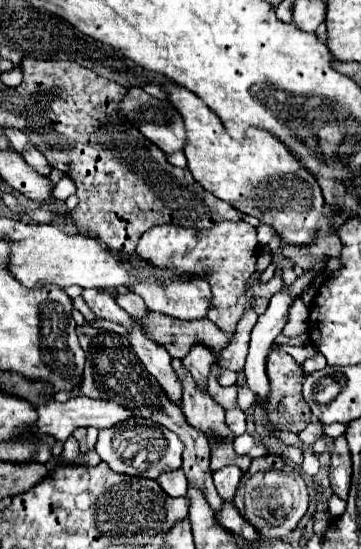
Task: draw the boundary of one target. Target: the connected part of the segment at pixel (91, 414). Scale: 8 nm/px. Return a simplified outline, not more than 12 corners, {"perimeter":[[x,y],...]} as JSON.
{"perimeter":[[72,397],[40,405],[32,433],[66,441],[76,427],[112,427],[132,413]]}

